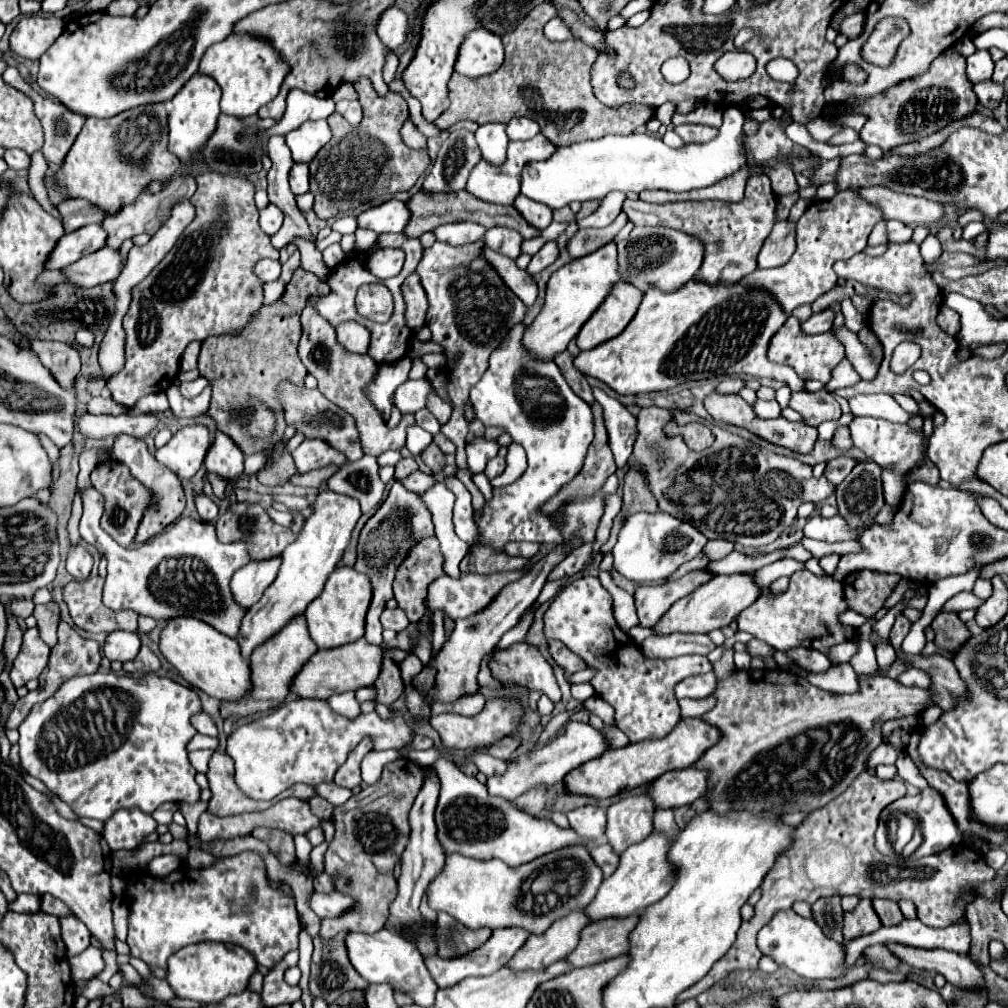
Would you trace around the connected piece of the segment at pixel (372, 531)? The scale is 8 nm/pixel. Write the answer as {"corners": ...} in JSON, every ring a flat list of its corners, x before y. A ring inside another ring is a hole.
{"corners":[[395,481,387,499,381,503,381,507,375,511,375,515,365,523,365,527,361,529,359,535,359,545,357,545,357,563,355,569,357,571,365,571,373,583,373,599,371,599,371,607,367,613,367,625,365,625,365,639,381,645,381,613,385,609,385,603,393,597,393,589,391,583,395,579,395,571,401,565,403,557,407,557,407,553,419,543,423,541,423,537,431,537,435,535,433,529,433,521,431,521,431,511,427,509,427,505,421,501,421,497,417,493,411,493,407,489,403,489,401,481],[367,559,375,559,373,563,369,563]]}

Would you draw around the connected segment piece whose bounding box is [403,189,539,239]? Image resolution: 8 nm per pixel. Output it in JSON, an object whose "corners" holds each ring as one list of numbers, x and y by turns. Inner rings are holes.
{"corners":[[461,189,459,193,427,193,427,191,419,191,417,195,413,195,407,201,407,207,411,209,411,221,407,223,407,229,403,229,407,233,407,237,421,237,427,231,433,231,435,227,443,225,443,223,453,223,453,221,475,221,481,223,483,227,509,227,519,231,521,237,525,239,533,239,539,235,539,231,531,225,527,225,527,221,517,213,515,207,505,207,505,205,491,205,487,201,481,201,477,197,471,197,471,193,467,193,465,189]]}

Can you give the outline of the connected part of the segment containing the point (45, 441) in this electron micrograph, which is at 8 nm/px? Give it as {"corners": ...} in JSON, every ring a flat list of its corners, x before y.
{"corners":[[39,435,39,441,41,441,43,449,47,451,47,455,49,455,49,459,51,459,51,465,55,465,55,463,59,461,59,447,57,447,49,437,43,437,43,435]]}

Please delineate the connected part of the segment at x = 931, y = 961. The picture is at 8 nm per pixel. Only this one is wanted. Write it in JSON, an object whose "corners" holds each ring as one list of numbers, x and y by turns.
{"corners":[[889,943,887,947,891,949,891,953,895,953,903,963,911,965,913,969,941,973,953,985,963,989,977,989,987,997,983,973,975,967,975,963,967,955,959,955,945,949,915,949,897,943]]}

